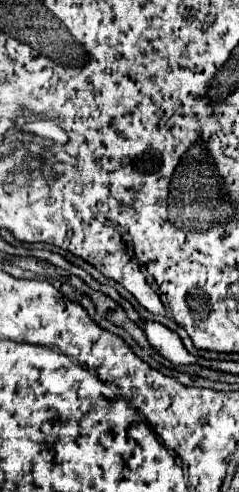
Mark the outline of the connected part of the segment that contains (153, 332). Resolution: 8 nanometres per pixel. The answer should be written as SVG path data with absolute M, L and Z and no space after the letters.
M134 321L140 325L140 329L146 333L146 339L154 351L158 351L162 357L172 361L174 365L200 365L204 367L206 359L190 355L182 343L180 335L170 331L166 325L156 321Z

